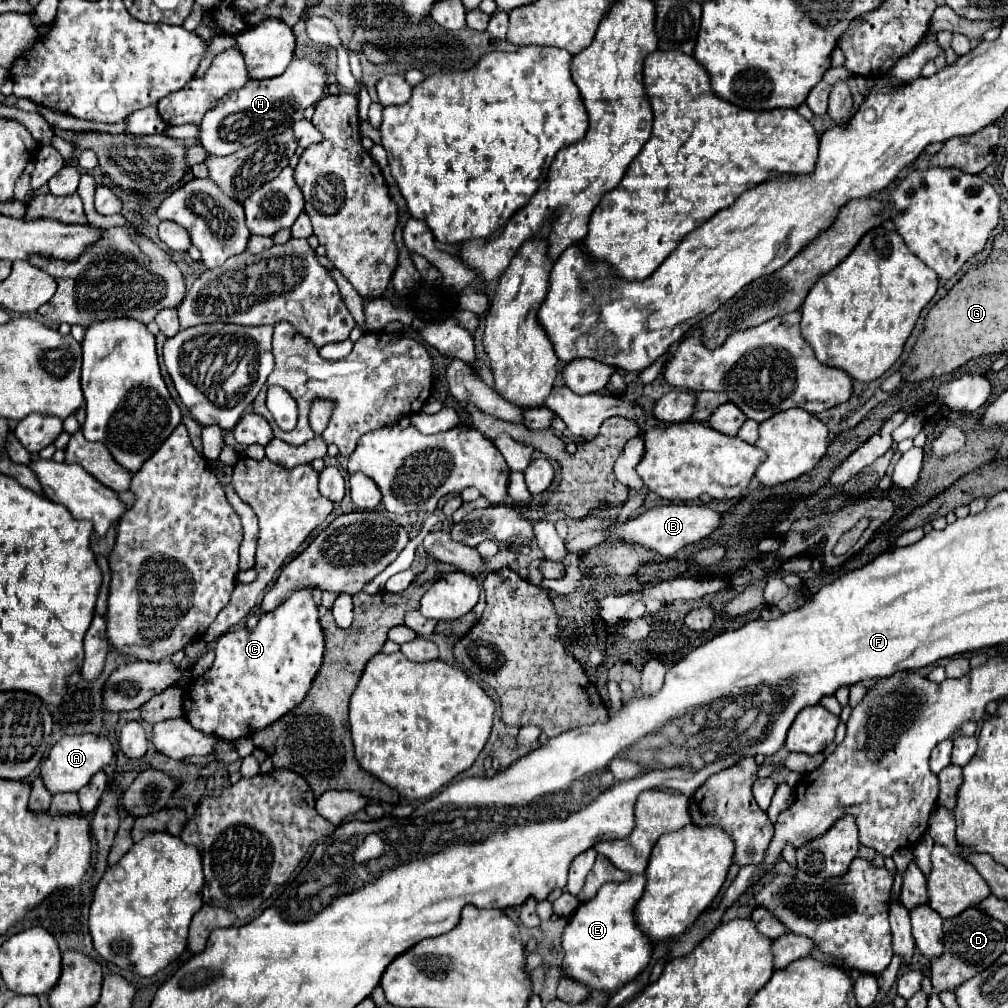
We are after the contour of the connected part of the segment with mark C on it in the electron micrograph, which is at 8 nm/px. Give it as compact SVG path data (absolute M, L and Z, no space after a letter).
M296 589L280 607L266 613L254 629L230 629L216 641L216 659L212 667L198 679L192 679L184 691L184 717L200 731L218 735L228 741L248 737L262 727L278 721L290 709L302 703L312 679L322 665L324 633L318 621L318 605L314 601L314 589Z

